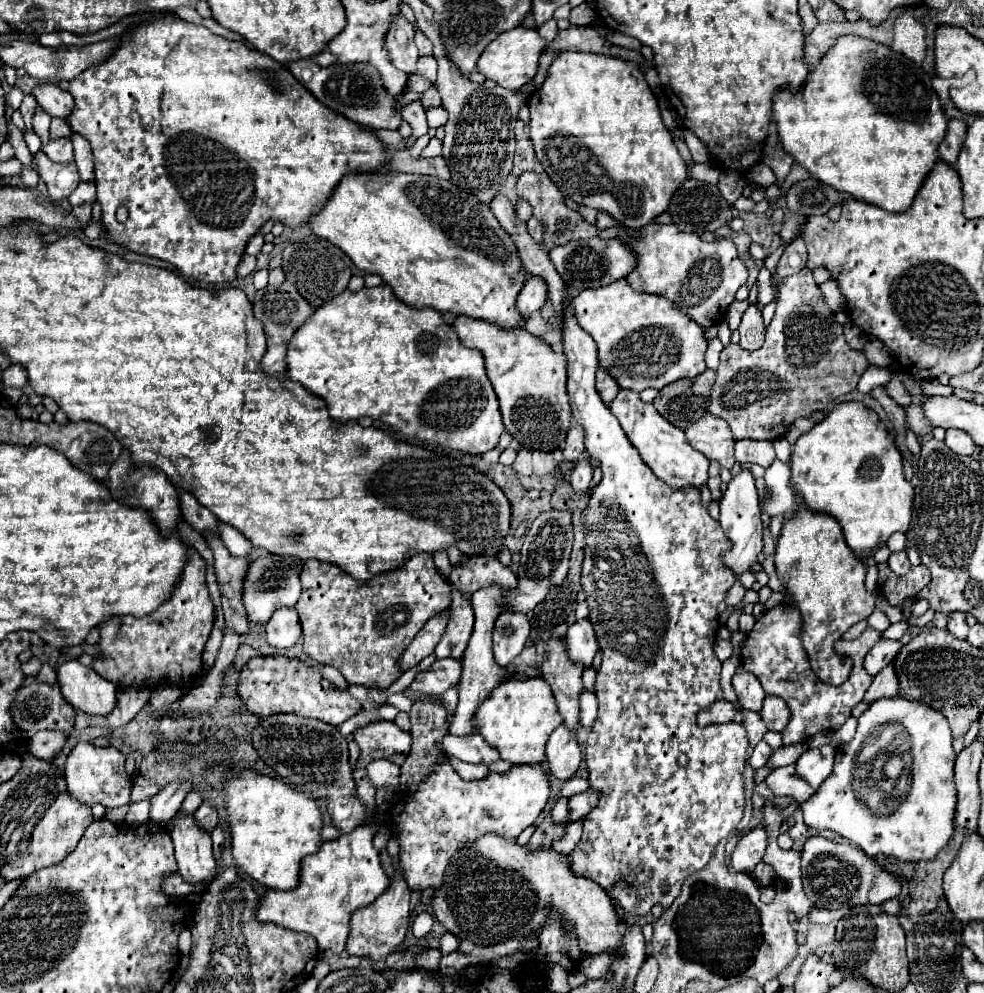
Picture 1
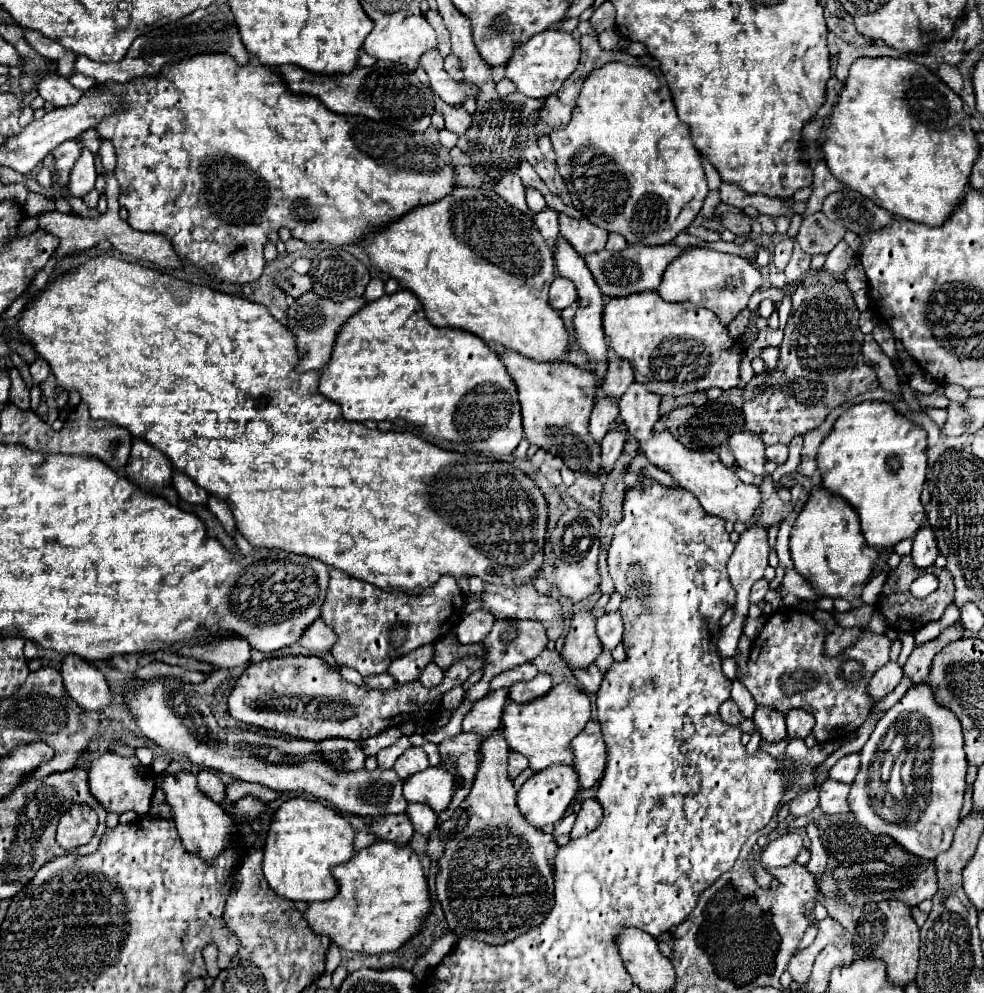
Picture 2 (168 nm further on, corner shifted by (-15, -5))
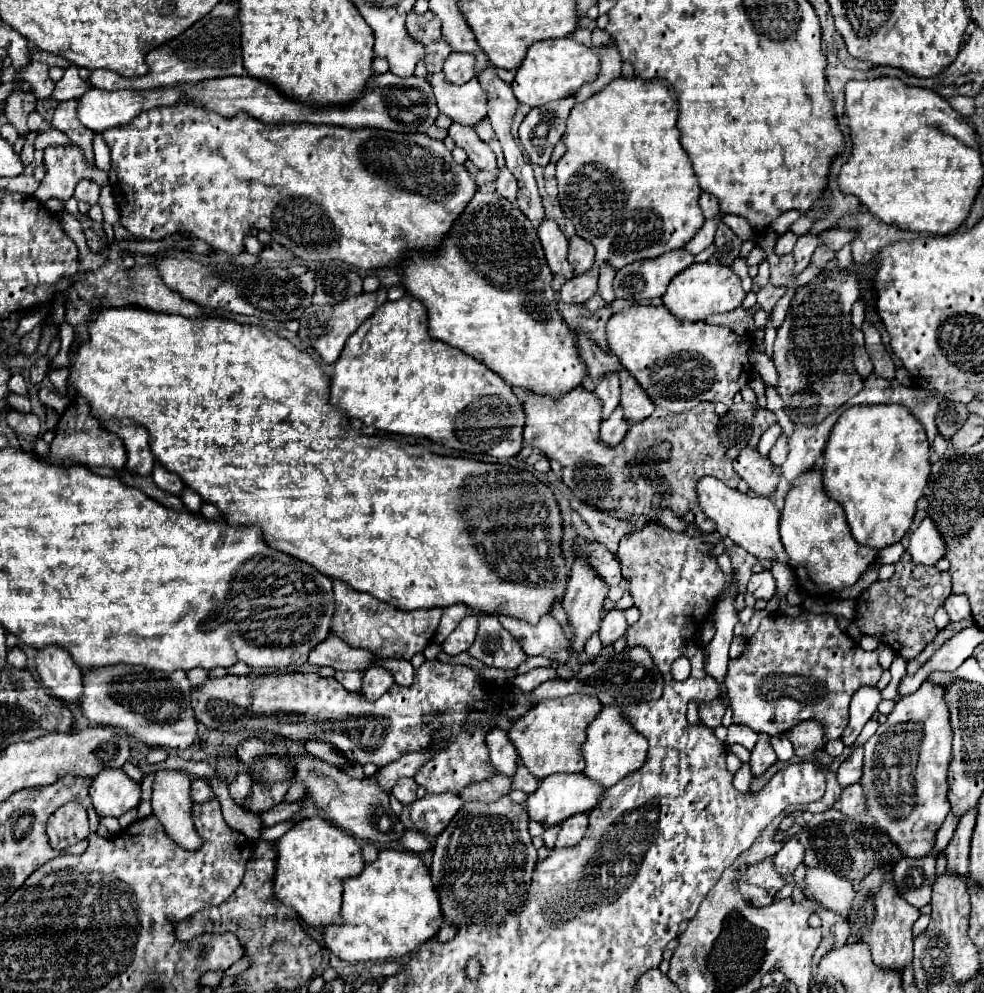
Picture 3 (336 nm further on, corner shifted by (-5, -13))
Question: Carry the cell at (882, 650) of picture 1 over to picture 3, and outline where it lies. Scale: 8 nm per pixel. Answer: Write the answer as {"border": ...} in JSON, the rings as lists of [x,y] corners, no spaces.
{"border":[[[864,686],[854,694],[854,698],[850,702],[850,722],[848,722],[848,728],[842,734],[842,742],[846,746],[852,746],[856,742],[856,738],[862,732],[864,724],[878,710],[880,700],[882,700],[880,690],[874,688],[874,686]]]}

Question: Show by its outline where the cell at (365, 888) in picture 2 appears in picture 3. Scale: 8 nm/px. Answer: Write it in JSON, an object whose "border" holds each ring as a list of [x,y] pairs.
{"border":[[[382,850],[378,860],[366,864],[360,876],[344,880],[342,916],[346,924],[326,926],[324,940],[326,948],[346,962],[402,958],[434,938],[442,924],[430,868],[416,854],[398,850]]]}

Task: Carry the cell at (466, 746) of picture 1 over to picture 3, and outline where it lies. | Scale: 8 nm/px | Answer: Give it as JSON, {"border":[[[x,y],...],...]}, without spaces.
{"border":[[[518,766],[518,772],[514,774],[514,778],[512,778],[512,788],[516,788],[516,790],[522,790],[522,792],[526,792],[526,794],[532,794],[536,788],[538,788],[538,784],[540,784],[540,780],[538,778],[534,778],[528,770],[526,770],[526,766]]]}

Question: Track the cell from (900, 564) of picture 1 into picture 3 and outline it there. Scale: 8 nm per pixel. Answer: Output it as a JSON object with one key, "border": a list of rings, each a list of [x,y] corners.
{"border":[[[924,518],[920,528],[910,534],[908,552],[916,564],[932,566],[946,554],[946,544],[942,542],[942,534],[938,534],[938,528],[930,518]]]}

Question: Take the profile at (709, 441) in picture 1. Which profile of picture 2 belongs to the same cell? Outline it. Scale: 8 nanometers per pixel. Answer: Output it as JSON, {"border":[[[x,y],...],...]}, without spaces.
{"border":[[[734,432],[728,436],[728,446],[734,452],[736,464],[752,474],[764,476],[764,442],[760,440],[758,434],[752,432]]]}

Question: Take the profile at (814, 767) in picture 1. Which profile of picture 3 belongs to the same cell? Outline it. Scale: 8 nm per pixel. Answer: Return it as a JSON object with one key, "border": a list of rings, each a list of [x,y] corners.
{"border":[[[860,746],[860,748],[856,748],[856,750],[852,752],[850,758],[846,758],[846,760],[840,764],[840,768],[838,768],[838,772],[836,772],[838,782],[840,782],[842,786],[850,786],[850,784],[860,782],[860,778],[862,778],[862,766],[864,766],[864,748]]]}

